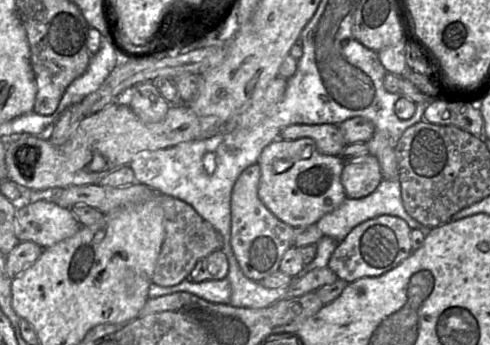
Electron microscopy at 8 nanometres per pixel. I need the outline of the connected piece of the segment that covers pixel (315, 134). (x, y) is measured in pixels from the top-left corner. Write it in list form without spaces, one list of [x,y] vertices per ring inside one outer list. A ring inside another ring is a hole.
[[[334,124],[289,125],[281,131],[280,138],[284,140],[311,138],[317,150],[326,155],[339,156],[347,145],[341,130]]]

